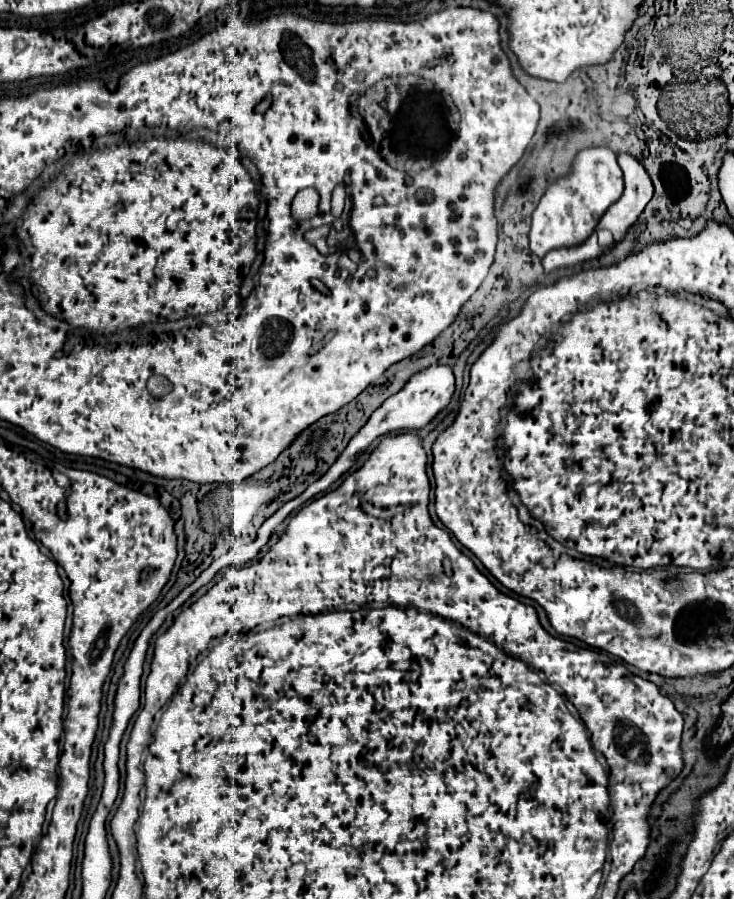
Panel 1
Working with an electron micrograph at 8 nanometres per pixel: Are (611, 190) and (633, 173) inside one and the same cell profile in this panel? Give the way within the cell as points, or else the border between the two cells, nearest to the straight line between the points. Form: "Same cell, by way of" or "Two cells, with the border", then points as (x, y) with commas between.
Two cells, with the border (597, 227), (602, 215), (610, 208), (610, 205), (618, 201), (624, 190), (623, 171), (618, 163), (617, 154)

